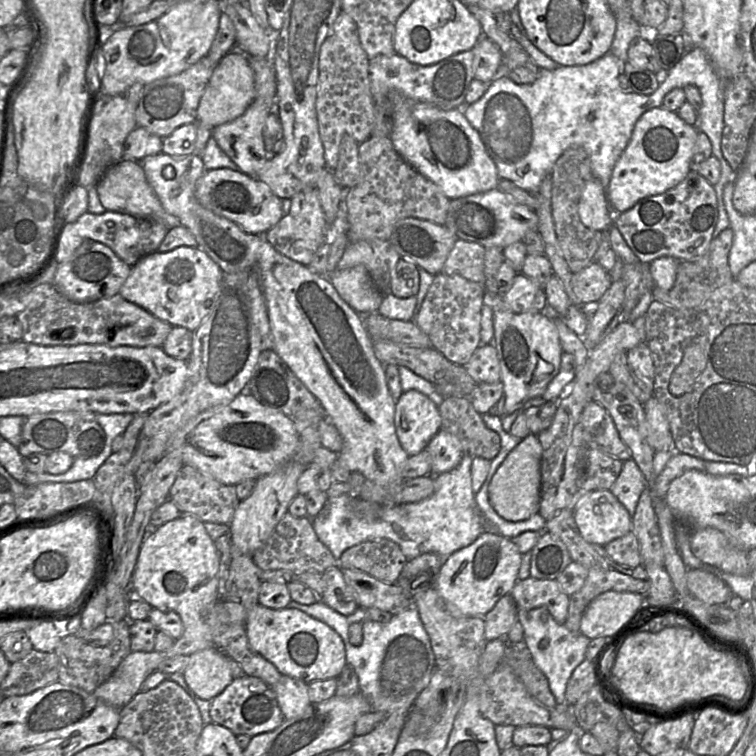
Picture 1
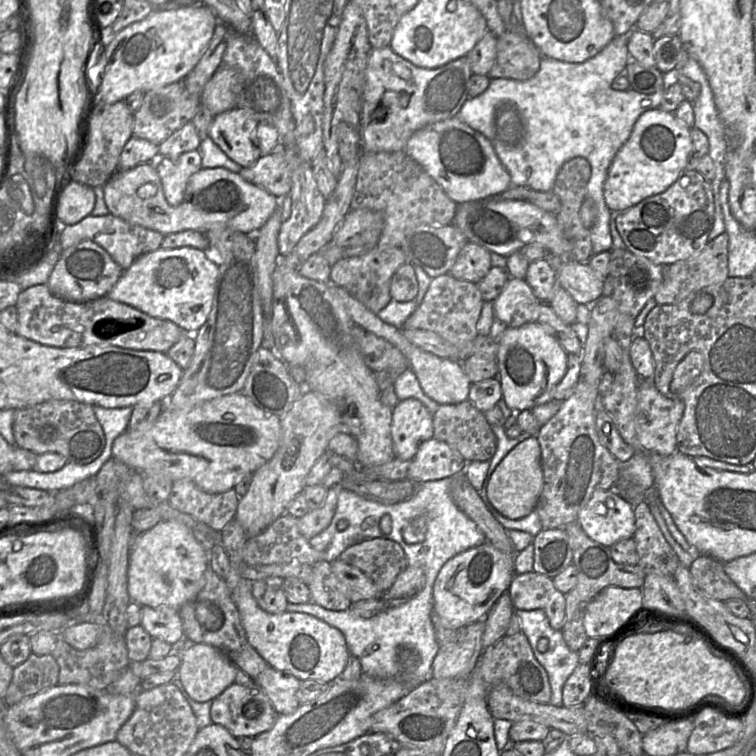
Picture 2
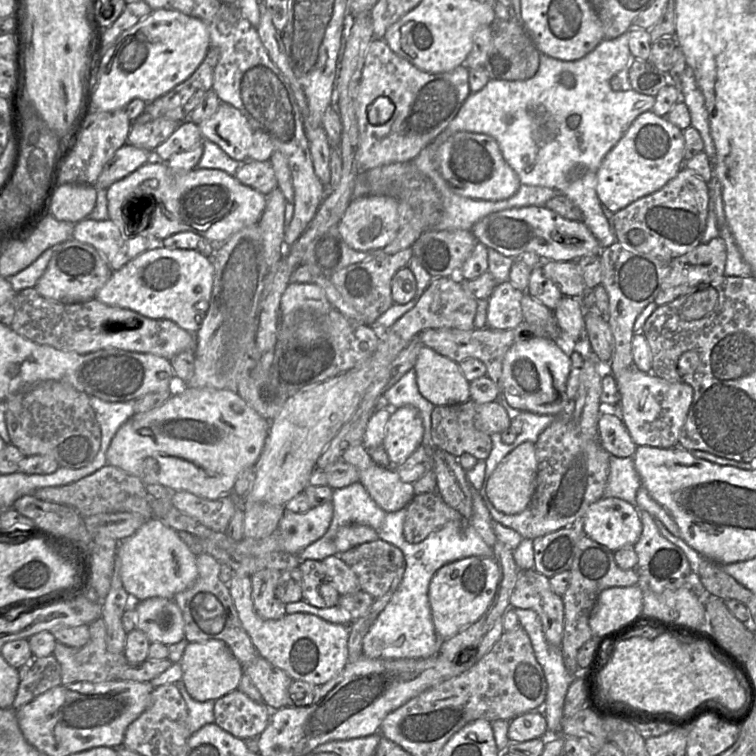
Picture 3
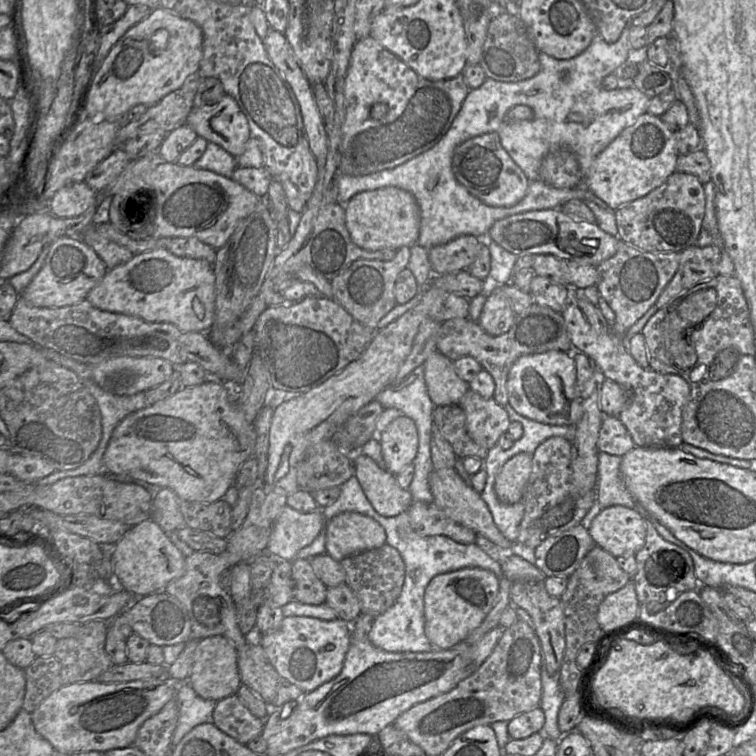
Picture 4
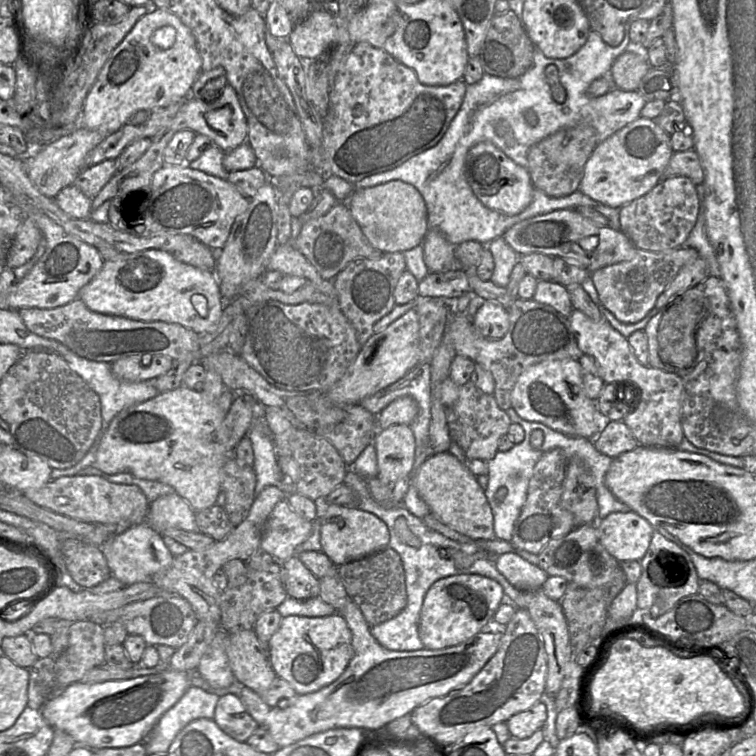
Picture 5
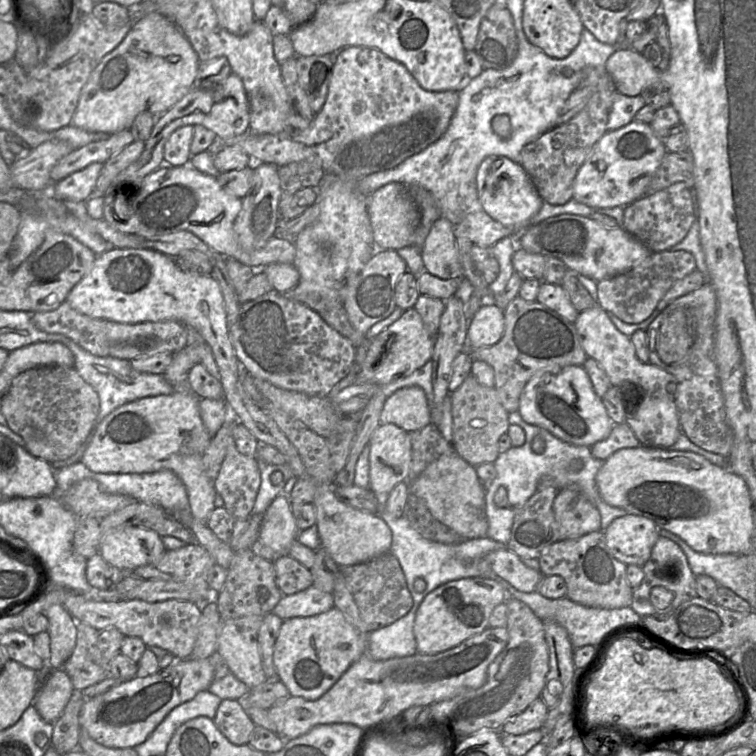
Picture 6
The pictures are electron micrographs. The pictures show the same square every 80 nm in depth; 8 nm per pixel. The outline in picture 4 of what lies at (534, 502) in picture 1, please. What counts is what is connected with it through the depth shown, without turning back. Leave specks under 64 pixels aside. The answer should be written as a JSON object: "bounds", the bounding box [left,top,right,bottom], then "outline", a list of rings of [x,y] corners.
{"bounds":[494,453,532,505],"outline":[[[519,453],[509,459],[498,472],[494,490],[502,504],[512,505],[523,500],[532,472],[532,458],[529,453]]]}

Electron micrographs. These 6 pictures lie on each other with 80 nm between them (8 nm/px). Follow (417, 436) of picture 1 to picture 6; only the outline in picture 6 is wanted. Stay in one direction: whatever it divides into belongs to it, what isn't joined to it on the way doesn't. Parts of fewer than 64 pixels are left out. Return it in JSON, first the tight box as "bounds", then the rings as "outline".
{"bounds":[368,424,412,498],"outline":[[[380,424],[368,447],[368,488],[376,496],[385,498],[397,484],[409,477],[412,460],[410,434],[396,425]]]}

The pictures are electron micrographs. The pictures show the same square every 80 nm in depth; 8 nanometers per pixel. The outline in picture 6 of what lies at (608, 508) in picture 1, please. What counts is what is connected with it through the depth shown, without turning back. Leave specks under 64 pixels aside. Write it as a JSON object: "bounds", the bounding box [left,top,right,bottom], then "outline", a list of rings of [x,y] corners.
{"bounds":[603,514,660,567],"outline":[[[634,514],[616,518],[603,533],[607,547],[617,560],[641,567],[649,560],[660,537],[654,521]]]}

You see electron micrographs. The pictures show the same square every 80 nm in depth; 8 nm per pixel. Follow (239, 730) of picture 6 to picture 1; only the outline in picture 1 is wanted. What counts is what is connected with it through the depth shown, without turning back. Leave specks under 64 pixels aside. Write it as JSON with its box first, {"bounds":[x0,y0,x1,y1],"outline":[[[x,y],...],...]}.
{"bounds":[210,675,284,737],"outline":[[[248,675],[234,678],[223,692],[212,700],[210,717],[213,723],[228,728],[235,736],[250,737],[272,731],[284,721],[272,687],[261,679]]]}

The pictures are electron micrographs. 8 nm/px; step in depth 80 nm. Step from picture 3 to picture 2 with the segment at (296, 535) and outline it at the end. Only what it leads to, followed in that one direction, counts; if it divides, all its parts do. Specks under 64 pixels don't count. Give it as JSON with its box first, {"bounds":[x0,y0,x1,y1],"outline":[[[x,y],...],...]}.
{"bounds":[298,484,343,540],"outline":[[[340,484],[327,489],[327,495],[323,505],[309,512],[298,519],[298,528],[300,533],[308,540],[325,530],[335,513],[337,498],[343,487]]]}

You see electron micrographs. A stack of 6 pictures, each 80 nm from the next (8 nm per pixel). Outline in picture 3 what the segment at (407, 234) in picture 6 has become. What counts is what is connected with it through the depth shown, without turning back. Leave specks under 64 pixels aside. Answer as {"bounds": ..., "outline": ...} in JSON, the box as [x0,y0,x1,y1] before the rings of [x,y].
{"bounds":[338,195,399,251],"outline":[[[364,195],[353,198],[342,219],[338,230],[344,242],[355,250],[369,251],[390,244],[399,230],[398,204],[388,196]]]}

